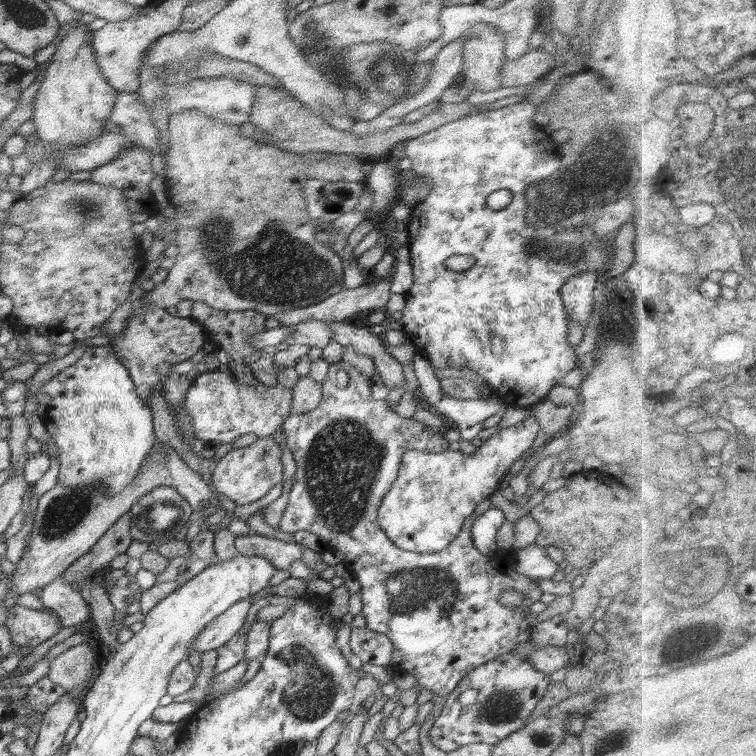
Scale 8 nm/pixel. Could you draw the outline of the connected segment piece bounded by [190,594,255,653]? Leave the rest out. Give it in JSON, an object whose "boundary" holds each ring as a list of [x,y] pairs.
{"boundary":[[[252,594],[252,596],[236,602],[226,612],[214,618],[207,628],[198,633],[198,637],[194,639],[194,645],[190,647],[190,653],[203,653],[225,646],[226,642],[244,626],[248,611],[254,603],[254,595]]]}

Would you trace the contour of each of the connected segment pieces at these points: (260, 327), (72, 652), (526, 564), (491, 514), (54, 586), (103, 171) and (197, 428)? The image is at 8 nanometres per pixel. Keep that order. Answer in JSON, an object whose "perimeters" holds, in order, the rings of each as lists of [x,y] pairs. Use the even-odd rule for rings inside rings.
{"perimeters":[[[[200,301],[193,302],[189,318],[198,322],[203,329],[206,342],[209,339],[216,343],[217,352],[221,353],[224,359],[238,360],[254,354],[257,349],[251,344],[251,339],[267,330],[264,323],[267,319],[265,314],[256,311],[219,311]]],[[[82,643],[70,647],[65,652],[52,659],[49,663],[50,671],[47,678],[56,686],[61,687],[65,692],[70,692],[77,688],[86,678],[87,675],[93,671],[93,666],[96,660],[100,659],[97,654],[96,644]]],[[[531,544],[516,550],[516,572],[534,580],[551,579],[558,572],[558,563],[548,557],[546,547]]],[[[492,507],[482,513],[472,524],[472,539],[474,546],[482,554],[490,556],[495,551],[500,551],[496,541],[496,534],[505,520],[504,513],[497,507]]],[[[63,575],[42,588],[38,598],[46,608],[56,612],[63,625],[82,626],[91,621],[90,605],[80,591],[70,587]]],[[[144,147],[126,148],[116,160],[110,160],[108,164],[91,170],[88,181],[110,185],[132,200],[150,201],[150,182],[154,178],[150,163],[152,157]]],[[[210,370],[191,379],[184,408],[192,416],[194,436],[219,446],[233,442],[242,434],[256,434],[260,438],[273,435],[289,416],[292,399],[292,389],[279,383],[258,392],[254,386],[240,384],[234,376],[232,379],[232,374]]]]}

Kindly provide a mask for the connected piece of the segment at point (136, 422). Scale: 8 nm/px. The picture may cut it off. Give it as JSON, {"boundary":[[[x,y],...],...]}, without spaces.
{"boundary":[[[112,346],[88,347],[75,364],[44,382],[40,392],[50,396],[42,420],[46,432],[59,448],[61,469],[58,483],[67,488],[101,484],[108,493],[122,491],[134,479],[144,459],[150,457],[148,453],[157,441],[153,431],[152,411],[142,403],[128,369],[112,353]]]}

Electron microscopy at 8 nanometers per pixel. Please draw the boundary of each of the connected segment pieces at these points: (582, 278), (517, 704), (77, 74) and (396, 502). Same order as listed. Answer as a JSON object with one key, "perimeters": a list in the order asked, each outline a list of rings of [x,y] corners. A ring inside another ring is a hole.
{"perimeters":[[[[586,272],[574,276],[566,284],[560,286],[569,320],[578,322],[582,327],[590,324],[590,316],[594,310],[594,288],[596,288],[598,272]]],[[[506,653],[497,656],[494,660],[474,668],[472,672],[460,680],[457,688],[454,688],[454,691],[447,695],[448,701],[442,708],[442,712],[438,714],[432,728],[428,730],[430,742],[447,754],[474,743],[494,746],[527,725],[538,702],[543,699],[545,692],[547,692],[549,684],[551,684],[550,675],[535,670],[535,666],[528,661],[528,655],[524,657],[518,653]]],[[[78,12],[78,19],[64,25],[60,25],[60,43],[54,55],[49,60],[46,68],[46,75],[40,84],[36,93],[32,120],[35,124],[34,135],[43,143],[52,143],[54,145],[76,146],[88,143],[102,135],[106,129],[105,123],[110,120],[110,113],[116,103],[116,90],[106,80],[102,69],[96,63],[96,55],[92,49],[92,34],[86,25],[80,22],[80,16],[83,13]]],[[[531,414],[513,426],[500,429],[469,456],[460,450],[446,449],[442,452],[422,452],[412,450],[402,455],[396,481],[384,495],[378,507],[378,522],[386,536],[398,548],[422,554],[432,554],[444,550],[460,534],[466,519],[476,510],[478,503],[488,500],[499,490],[500,478],[510,470],[515,460],[525,458],[531,451],[541,432],[540,423]]]]}

